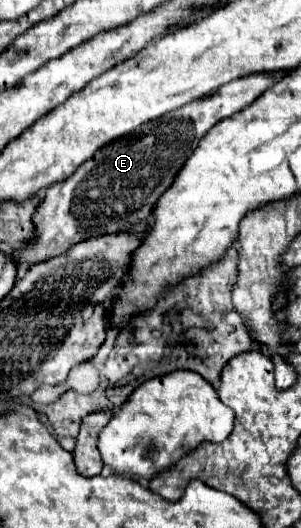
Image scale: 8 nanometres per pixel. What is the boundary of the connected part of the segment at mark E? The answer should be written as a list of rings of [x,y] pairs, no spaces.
[[[251,74],[221,86],[217,94],[189,102],[173,112],[169,120],[149,122],[139,130],[103,146],[89,162],[83,162],[73,176],[57,186],[49,186],[45,200],[37,208],[33,220],[37,224],[37,242],[29,244],[17,260],[35,264],[53,256],[65,254],[73,244],[89,240],[99,234],[113,234],[145,222],[159,196],[169,190],[177,172],[197,148],[199,140],[221,120],[241,112],[253,104],[269,86],[279,82],[283,74],[271,80],[267,74]]]

